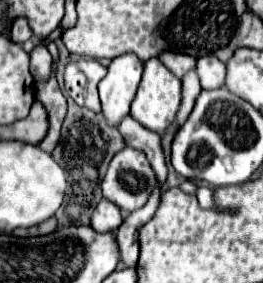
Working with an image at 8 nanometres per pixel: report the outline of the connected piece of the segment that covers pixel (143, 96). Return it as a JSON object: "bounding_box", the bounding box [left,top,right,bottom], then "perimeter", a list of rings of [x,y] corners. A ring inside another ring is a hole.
{"bounding_box":[130,58,182,134],"perimeter":[[[150,58],[148,62],[144,62],[142,82],[140,82],[136,98],[132,102],[130,116],[134,116],[134,120],[140,122],[144,128],[162,134],[176,120],[180,100],[182,100],[182,84],[180,84],[180,80],[170,70],[166,70],[166,66],[158,58]]]}

